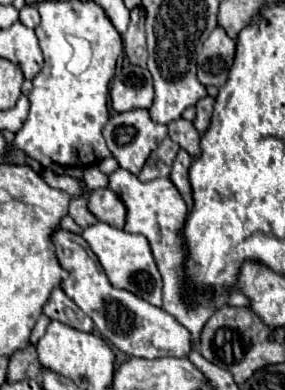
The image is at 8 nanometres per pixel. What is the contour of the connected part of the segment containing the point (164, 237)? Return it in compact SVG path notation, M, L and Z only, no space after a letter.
M123 168L109 174L109 188L121 198L121 202L127 208L127 218L125 218L123 230L133 232L133 234L143 234L149 240L153 258L163 276L163 310L173 314L177 318L177 322L185 324L185 328L189 328L189 332L193 332L193 342L197 344L205 320L209 320L209 316L227 302L227 296L221 296L221 300L205 300L205 296L201 296L195 308L187 308L187 304L185 304L185 296L183 296L185 250L183 250L183 240L181 240L179 232L187 218L187 206L181 200L181 194L177 192L177 188L173 188L173 182L169 178L141 182L135 174L131 174L129 170L123 170Z

